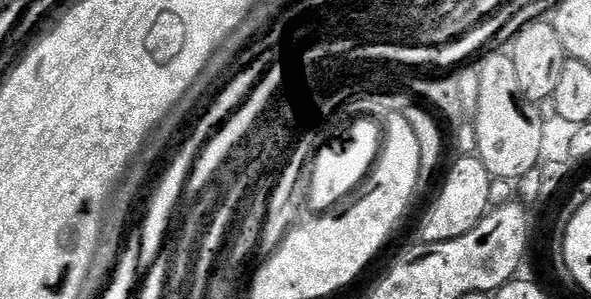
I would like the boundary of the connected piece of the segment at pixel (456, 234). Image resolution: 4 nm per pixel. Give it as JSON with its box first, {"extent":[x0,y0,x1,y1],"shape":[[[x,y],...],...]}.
{"extent":[418,155,491,244],"shape":[[[459,155],[458,161],[450,168],[450,173],[446,176],[446,181],[437,189],[438,197],[430,204],[430,209],[422,216],[422,225],[418,232],[421,243],[439,244],[440,242],[452,242],[452,238],[460,238],[468,234],[486,213],[491,211],[490,202],[490,181],[491,177],[484,166],[484,162],[477,156]]]}

